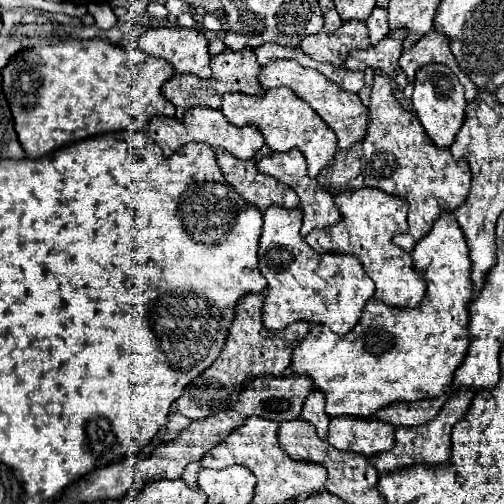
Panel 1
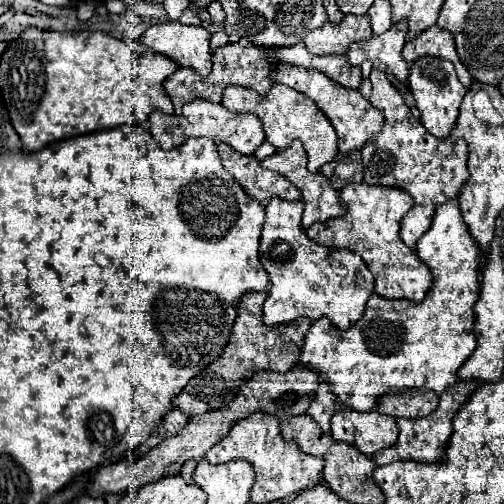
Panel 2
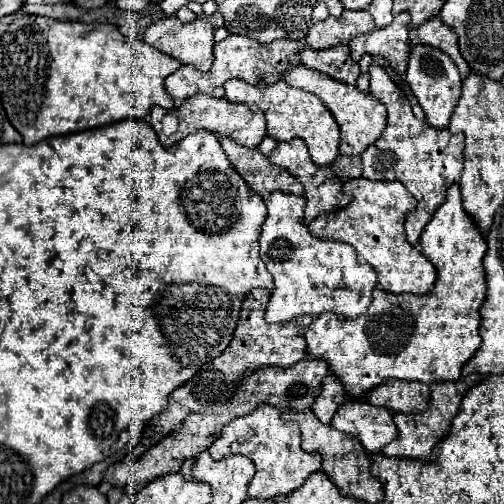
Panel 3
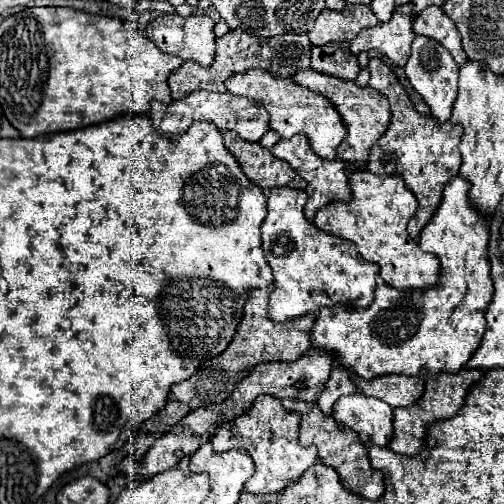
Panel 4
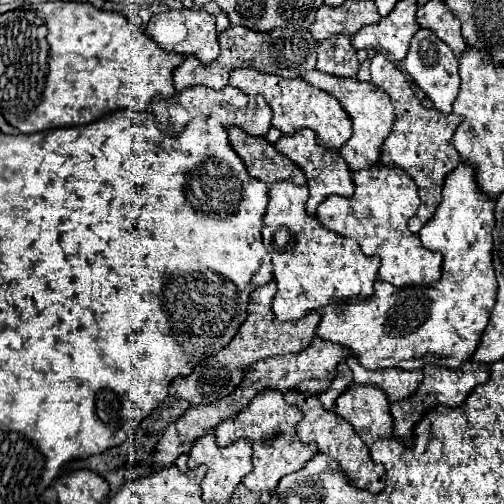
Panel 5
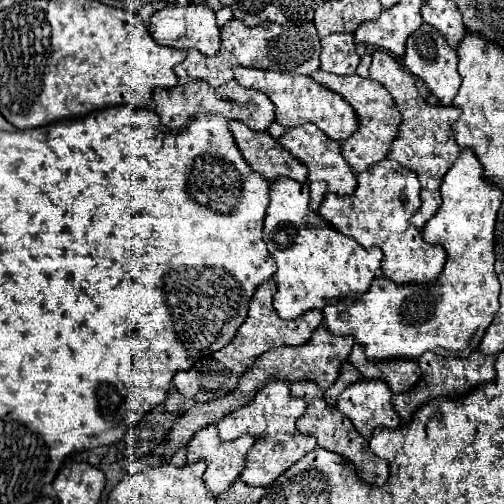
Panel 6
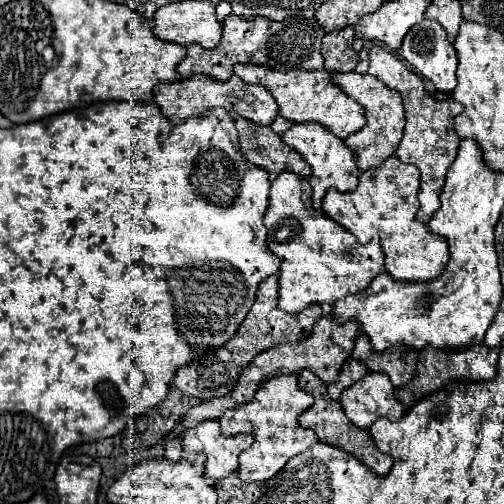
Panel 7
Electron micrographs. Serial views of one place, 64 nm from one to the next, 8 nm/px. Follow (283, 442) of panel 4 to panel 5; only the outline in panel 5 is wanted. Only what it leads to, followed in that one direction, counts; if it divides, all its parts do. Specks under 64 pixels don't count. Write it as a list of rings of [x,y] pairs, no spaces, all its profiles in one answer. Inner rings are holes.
[[[264,390],[260,392],[252,404],[242,410],[238,416],[224,420],[220,426],[216,426],[216,444],[228,446],[236,440],[248,440],[252,444],[252,462],[254,470],[244,476],[244,486],[252,492],[264,492],[274,490],[286,474],[298,472],[304,468],[308,460],[312,460],[312,454],[316,454],[316,444],[302,444],[296,436],[296,424],[300,422],[300,410],[296,406],[290,406],[284,402],[282,392],[278,390]]]

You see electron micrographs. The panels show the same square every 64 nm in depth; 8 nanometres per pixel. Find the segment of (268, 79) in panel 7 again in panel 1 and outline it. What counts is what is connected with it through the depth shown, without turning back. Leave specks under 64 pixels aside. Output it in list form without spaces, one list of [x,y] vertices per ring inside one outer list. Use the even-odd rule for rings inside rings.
[[[286,86],[272,88],[260,98],[244,96],[238,92],[226,92],[222,96],[220,110],[232,126],[238,126],[238,128],[240,126],[256,126],[262,132],[266,146],[274,152],[286,152],[286,150],[298,148],[304,154],[304,158],[308,160],[308,176],[310,178],[316,178],[318,172],[326,164],[330,164],[336,154],[338,144],[336,144],[334,132],[322,122],[322,118],[304,100],[294,96],[294,92]]]

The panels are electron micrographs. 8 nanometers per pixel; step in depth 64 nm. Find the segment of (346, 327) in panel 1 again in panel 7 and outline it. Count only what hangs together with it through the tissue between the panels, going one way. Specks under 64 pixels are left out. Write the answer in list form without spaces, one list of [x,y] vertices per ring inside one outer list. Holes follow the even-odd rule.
[[[282,172],[272,180],[264,224],[268,228],[266,244],[280,258],[278,308],[286,314],[302,312],[310,304],[334,304],[342,296],[362,292],[384,270],[380,240],[372,238],[368,244],[360,244],[322,210],[314,210],[308,180],[292,172]]]

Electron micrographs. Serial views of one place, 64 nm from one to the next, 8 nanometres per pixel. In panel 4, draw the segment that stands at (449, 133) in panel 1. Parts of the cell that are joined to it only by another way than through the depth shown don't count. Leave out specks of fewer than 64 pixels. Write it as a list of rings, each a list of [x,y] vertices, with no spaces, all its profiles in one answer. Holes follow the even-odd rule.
[[[416,36],[416,40],[412,42],[412,54],[408,58],[408,64],[404,66],[404,72],[412,88],[428,104],[432,116],[440,122],[448,122],[454,100],[458,96],[458,66],[452,60],[450,52],[444,46],[440,46],[436,40],[430,40],[426,36]]]

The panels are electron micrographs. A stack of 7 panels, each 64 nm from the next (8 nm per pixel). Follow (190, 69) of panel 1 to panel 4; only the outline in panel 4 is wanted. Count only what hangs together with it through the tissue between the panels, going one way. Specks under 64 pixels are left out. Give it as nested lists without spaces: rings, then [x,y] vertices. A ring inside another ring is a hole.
[[[196,12],[196,14],[188,16],[188,18],[182,18],[178,14],[158,16],[146,26],[144,32],[146,32],[146,38],[152,40],[166,54],[180,56],[182,60],[194,60],[204,68],[208,68],[214,62],[214,52],[216,52],[214,22],[204,12]]]

